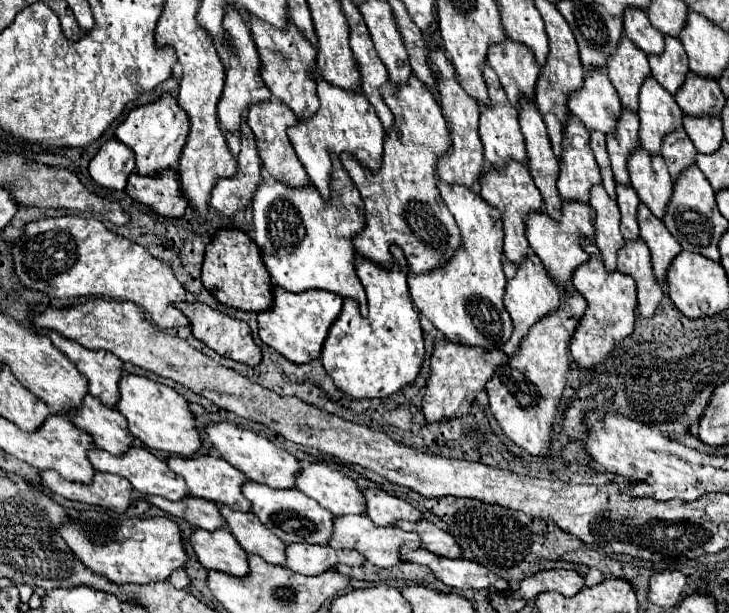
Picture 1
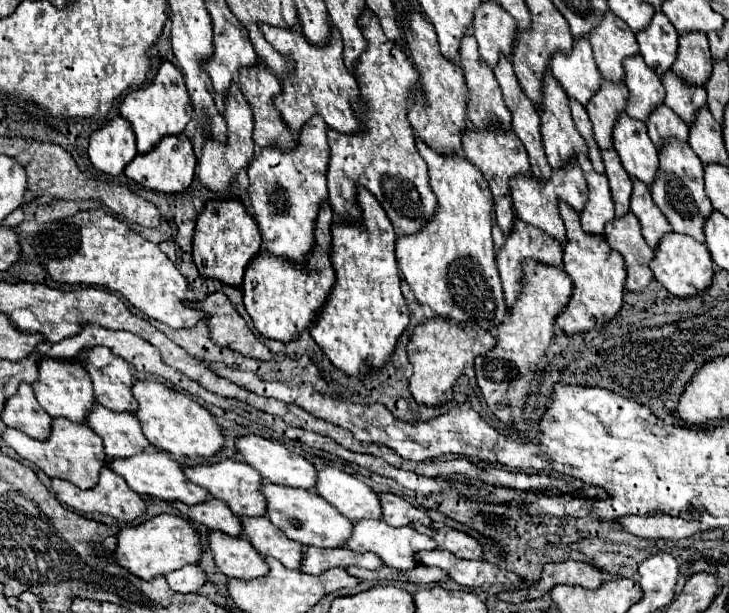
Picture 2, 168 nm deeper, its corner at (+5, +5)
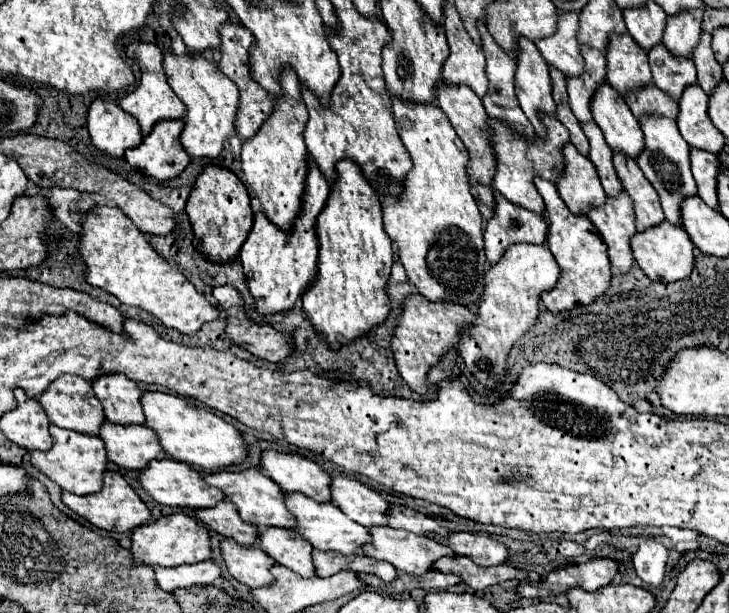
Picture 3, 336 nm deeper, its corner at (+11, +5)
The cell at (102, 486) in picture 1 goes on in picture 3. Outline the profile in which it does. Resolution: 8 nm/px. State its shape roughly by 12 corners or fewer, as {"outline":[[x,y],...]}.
{"outline":[[120,472],[100,492],[62,502],[98,528],[128,532],[150,510]]}

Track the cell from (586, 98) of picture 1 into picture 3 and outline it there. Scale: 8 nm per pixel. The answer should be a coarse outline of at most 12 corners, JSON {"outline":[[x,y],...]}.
{"outline":[[560,14],[558,32],[536,42],[564,76],[580,76],[578,14]]}

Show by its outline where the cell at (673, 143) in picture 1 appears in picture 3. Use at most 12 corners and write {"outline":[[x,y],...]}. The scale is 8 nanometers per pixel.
{"outline":[[656,86],[628,94],[636,120],[642,116],[678,118],[678,102]]}

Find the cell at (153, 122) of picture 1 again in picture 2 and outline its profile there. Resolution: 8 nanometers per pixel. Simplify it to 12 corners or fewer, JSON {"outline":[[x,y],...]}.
{"outline":[[162,60],[120,114],[140,154],[192,118],[182,72]]}

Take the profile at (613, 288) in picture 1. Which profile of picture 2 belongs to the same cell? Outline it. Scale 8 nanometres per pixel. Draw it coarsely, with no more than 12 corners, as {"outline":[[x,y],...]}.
{"outline":[[560,200],[566,334],[602,326],[622,306],[626,266],[604,234],[586,234]]}

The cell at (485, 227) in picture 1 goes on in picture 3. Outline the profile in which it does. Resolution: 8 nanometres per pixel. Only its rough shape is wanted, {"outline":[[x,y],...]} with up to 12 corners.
{"outline":[[392,98],[412,156],[384,230],[430,302],[478,310],[468,152],[438,106]]}

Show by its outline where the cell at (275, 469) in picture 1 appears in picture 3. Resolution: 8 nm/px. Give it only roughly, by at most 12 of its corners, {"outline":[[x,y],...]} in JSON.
{"outline":[[262,450],[260,470],[284,492],[330,500],[330,476],[300,454]]}

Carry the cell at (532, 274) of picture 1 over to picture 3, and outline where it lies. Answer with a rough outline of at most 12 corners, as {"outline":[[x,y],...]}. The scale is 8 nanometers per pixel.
{"outline":[[500,192],[484,232],[496,264],[512,244],[546,244],[542,216]]}

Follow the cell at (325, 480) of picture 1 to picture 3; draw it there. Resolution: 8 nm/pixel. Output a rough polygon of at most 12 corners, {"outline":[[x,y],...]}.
{"outline":[[346,476],[330,482],[332,504],[354,522],[384,526],[388,502]]}

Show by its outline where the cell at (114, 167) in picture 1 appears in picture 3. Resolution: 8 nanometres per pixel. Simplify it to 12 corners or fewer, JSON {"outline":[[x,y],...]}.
{"outline":[[94,100],[88,132],[112,158],[142,142],[138,122],[116,102]]}

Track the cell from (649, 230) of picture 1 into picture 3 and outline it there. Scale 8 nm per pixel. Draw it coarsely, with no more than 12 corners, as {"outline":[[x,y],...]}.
{"outline":[[614,154],[614,168],[634,202],[636,230],[664,222],[656,190],[638,164]]}

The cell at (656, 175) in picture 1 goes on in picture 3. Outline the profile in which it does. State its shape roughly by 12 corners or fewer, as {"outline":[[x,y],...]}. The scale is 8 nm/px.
{"outline":[[604,86],[592,116],[606,144],[628,158],[644,146],[624,98]]}

